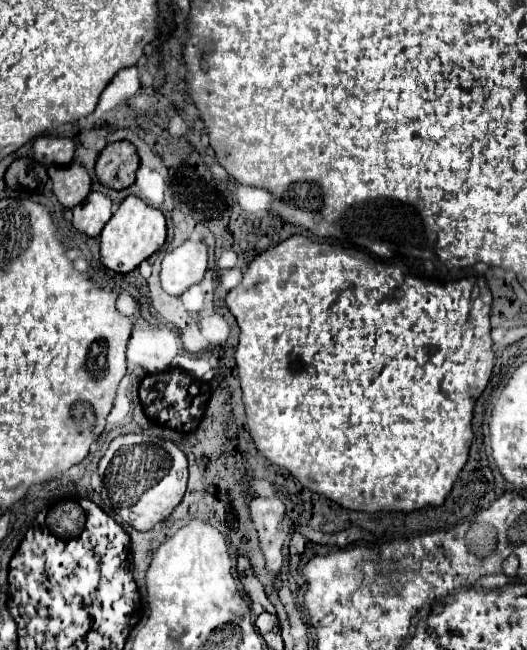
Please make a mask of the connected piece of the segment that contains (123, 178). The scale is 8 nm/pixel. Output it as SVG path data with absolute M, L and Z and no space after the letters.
M131 141L109 143L97 159L95 173L101 183L113 189L125 189L135 181L139 169L139 155Z

